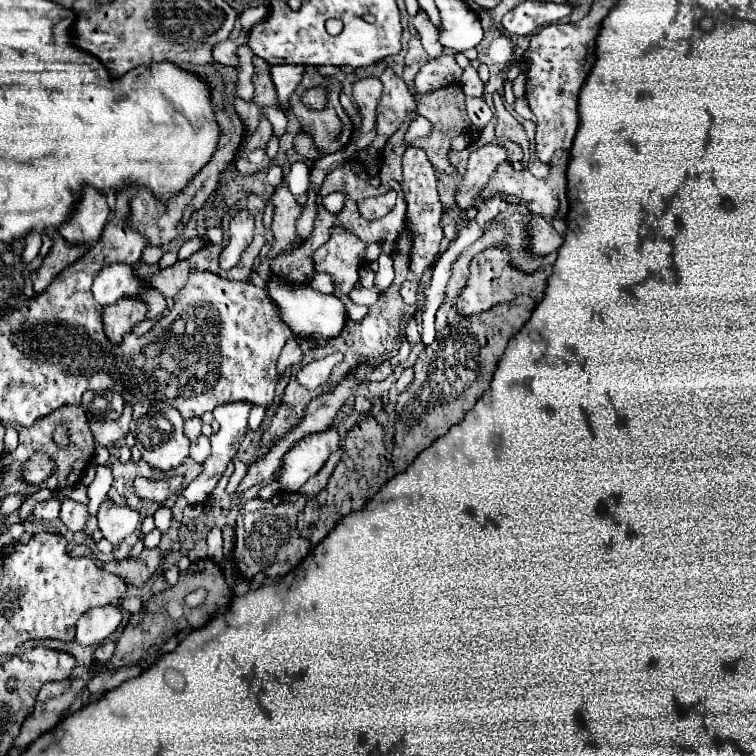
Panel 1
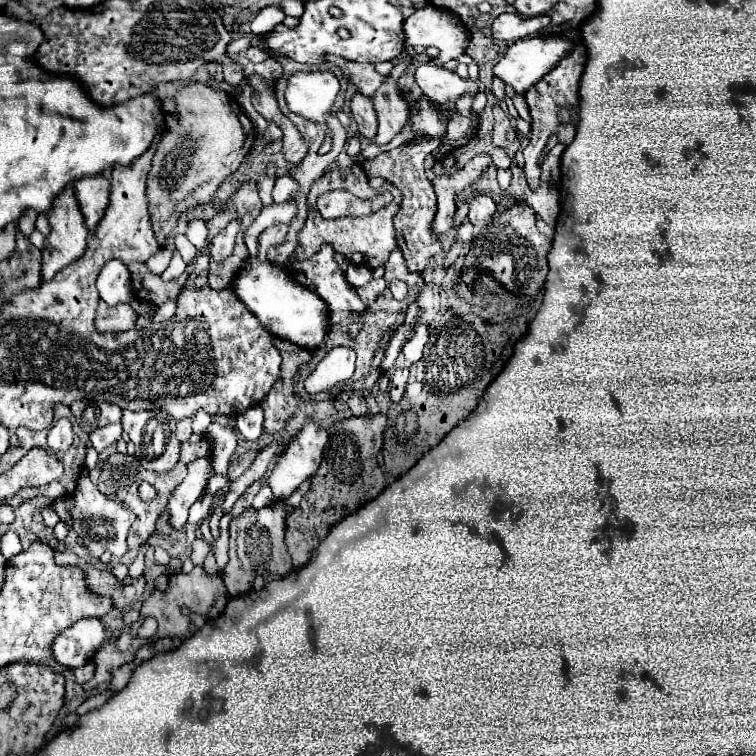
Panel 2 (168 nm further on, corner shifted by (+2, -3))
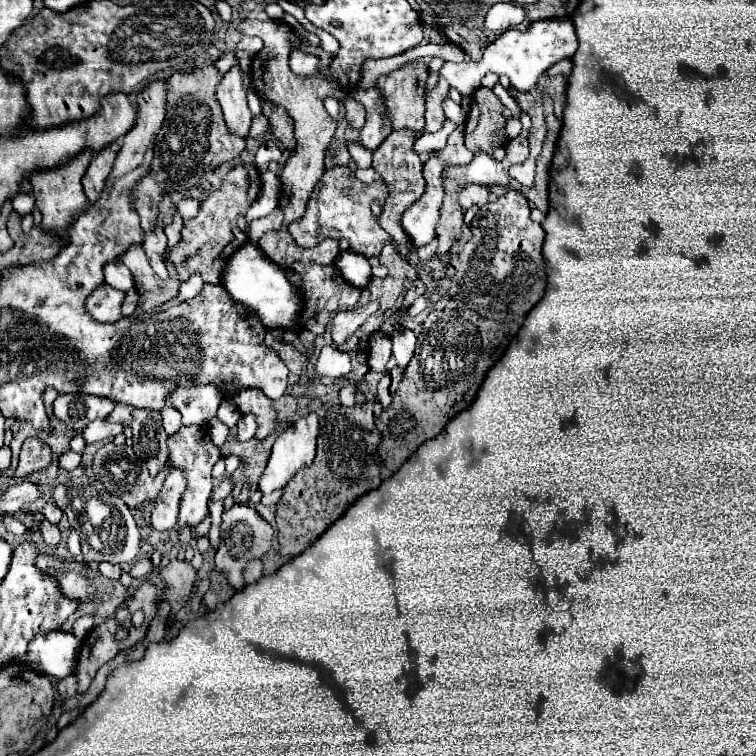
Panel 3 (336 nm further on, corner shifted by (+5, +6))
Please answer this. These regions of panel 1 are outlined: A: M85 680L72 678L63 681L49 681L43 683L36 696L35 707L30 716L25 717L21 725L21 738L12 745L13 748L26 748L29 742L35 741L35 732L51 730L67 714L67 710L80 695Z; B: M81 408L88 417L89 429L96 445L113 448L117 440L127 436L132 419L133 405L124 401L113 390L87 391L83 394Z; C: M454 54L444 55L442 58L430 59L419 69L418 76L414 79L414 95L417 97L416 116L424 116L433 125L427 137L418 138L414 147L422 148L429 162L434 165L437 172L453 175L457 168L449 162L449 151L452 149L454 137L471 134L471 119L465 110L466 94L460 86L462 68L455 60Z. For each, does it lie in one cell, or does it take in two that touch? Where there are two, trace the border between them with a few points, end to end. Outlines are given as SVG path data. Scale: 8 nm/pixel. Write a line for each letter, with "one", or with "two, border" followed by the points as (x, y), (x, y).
A: one
B: two, border (124, 401), (122, 411), (116, 419), (88, 421)
C: two, border (459, 83), (452, 82), (432, 89), (417, 98)

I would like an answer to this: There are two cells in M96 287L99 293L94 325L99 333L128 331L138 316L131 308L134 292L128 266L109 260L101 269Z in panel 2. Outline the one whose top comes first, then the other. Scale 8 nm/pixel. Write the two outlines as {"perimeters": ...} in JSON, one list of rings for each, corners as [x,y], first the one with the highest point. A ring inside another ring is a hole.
{"perimeters":[[[[109,260],[101,269],[96,287],[99,299],[108,306],[131,304],[134,292],[128,266],[119,260]]],[[[99,299],[94,325],[99,333],[124,332],[134,328],[137,319],[138,316],[130,304],[108,306],[107,303]]]]}

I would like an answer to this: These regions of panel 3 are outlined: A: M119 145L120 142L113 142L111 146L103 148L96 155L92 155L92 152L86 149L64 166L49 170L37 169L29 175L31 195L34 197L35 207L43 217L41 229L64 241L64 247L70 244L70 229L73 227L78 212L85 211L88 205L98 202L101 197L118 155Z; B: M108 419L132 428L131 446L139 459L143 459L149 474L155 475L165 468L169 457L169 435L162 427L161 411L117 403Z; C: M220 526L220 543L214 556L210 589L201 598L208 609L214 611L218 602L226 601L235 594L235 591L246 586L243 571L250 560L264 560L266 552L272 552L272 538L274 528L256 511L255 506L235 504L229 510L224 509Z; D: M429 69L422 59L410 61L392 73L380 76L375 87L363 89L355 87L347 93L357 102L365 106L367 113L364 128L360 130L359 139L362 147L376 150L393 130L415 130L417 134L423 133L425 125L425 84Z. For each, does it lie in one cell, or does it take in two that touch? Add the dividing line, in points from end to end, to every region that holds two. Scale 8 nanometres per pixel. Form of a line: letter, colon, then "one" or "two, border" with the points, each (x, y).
A: two, border (93, 155), (80, 180), (83, 194), (88, 204)
B: one
C: two, border (213, 570), (218, 571), (235, 590)
D: two, border (375, 87), (378, 88), (383, 97), (386, 113), (393, 129)

